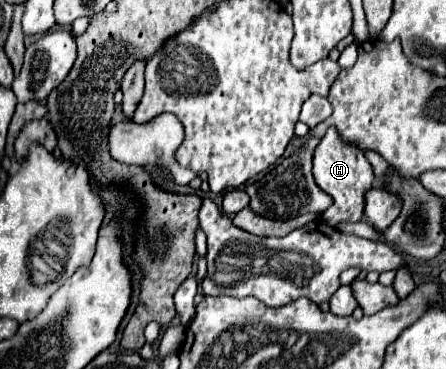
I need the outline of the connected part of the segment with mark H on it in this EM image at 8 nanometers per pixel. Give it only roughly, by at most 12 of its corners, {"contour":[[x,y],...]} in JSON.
{"contour":[[334,127],[314,151],[314,181],[334,201],[330,227],[364,215],[372,165]]}

